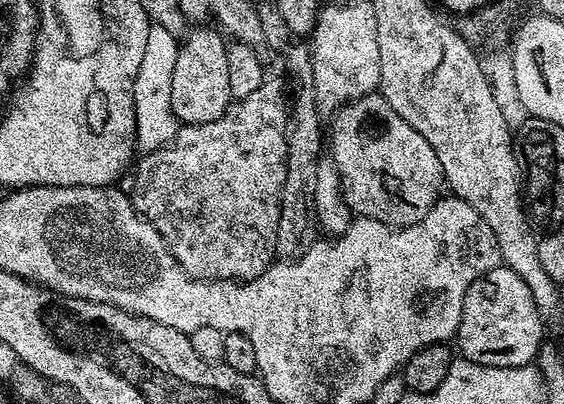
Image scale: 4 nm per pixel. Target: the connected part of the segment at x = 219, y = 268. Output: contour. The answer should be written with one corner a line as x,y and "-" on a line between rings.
265,78
262,82
262,86
258,86
258,90
254,90
254,94
250,94
244,100
237,100
228,105
227,110
222,114
222,118
218,118
214,122
206,122
205,124
198,124
195,126
184,126
177,131
174,139
169,144
164,145
162,148
157,148
155,152
149,152
143,158
144,161
140,165
137,163
136,168
136,181
133,182
132,188
130,187
130,199
132,204
136,208
136,213
139,216
143,216
145,221
150,222
151,227
158,230
160,237
164,239
164,242
168,249
174,254
174,258
182,266
182,270
186,270
186,274
191,276
194,280
231,280
233,282
247,282
249,280
257,280
267,268
274,263
275,252
275,234
278,232
278,218
280,217
280,199
282,198
282,186
286,182
286,130
288,129
288,114
289,109
286,105
289,103
289,93
284,93
284,84
280,80
272,80
272,78

